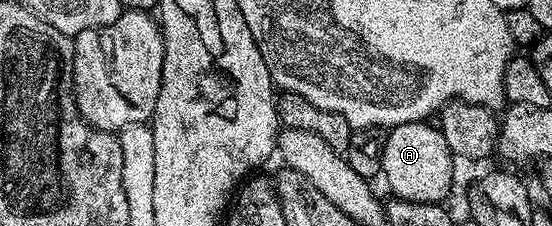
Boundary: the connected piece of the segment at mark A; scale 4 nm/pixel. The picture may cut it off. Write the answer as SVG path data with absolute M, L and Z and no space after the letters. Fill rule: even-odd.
M422 121L420 123L404 123L392 128L386 134L385 148L381 158L381 175L389 182L392 194L399 199L406 199L412 203L441 203L449 195L453 187L453 163L455 156L447 145L443 133L432 122Z

